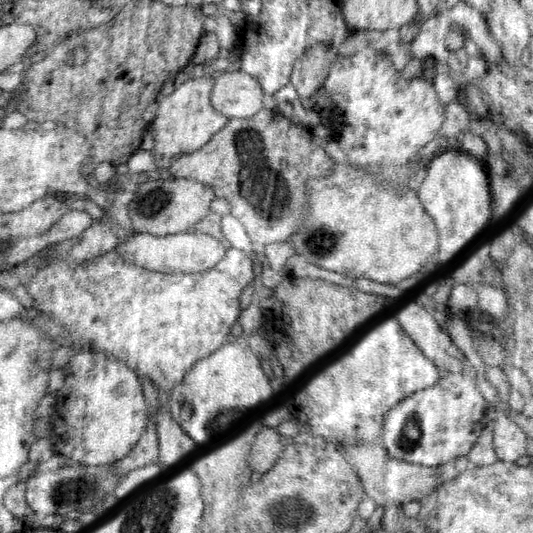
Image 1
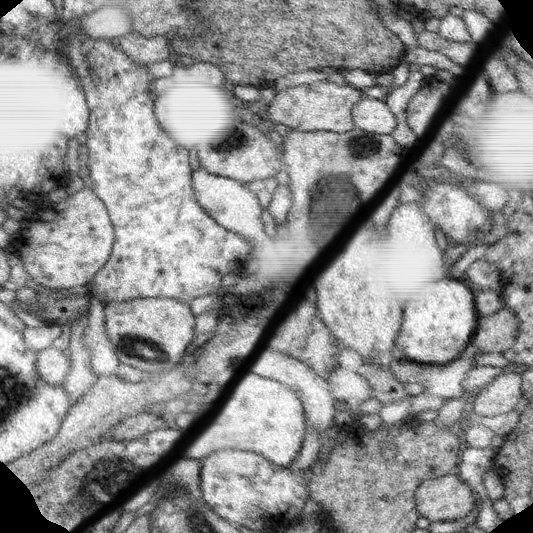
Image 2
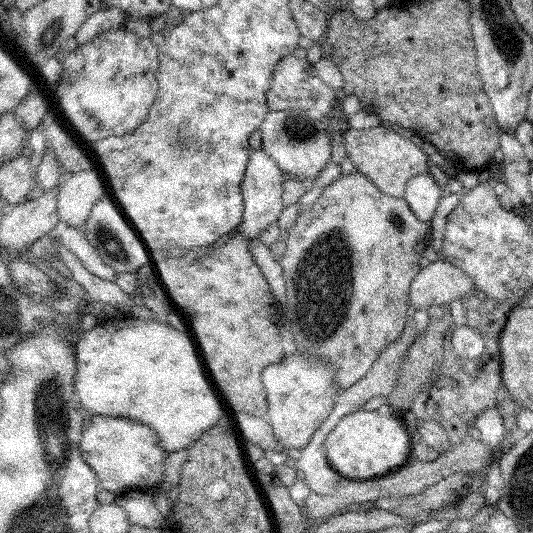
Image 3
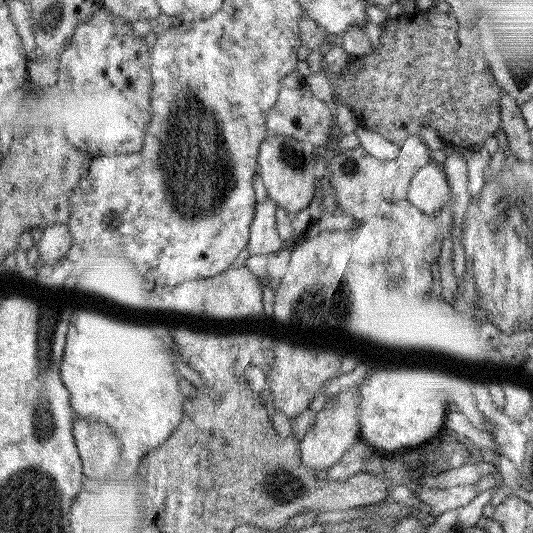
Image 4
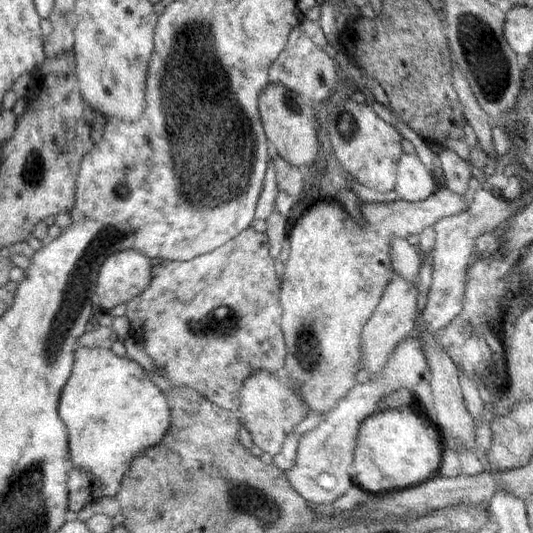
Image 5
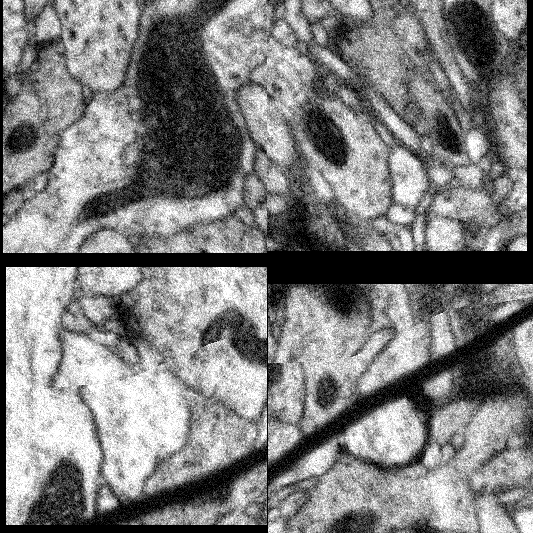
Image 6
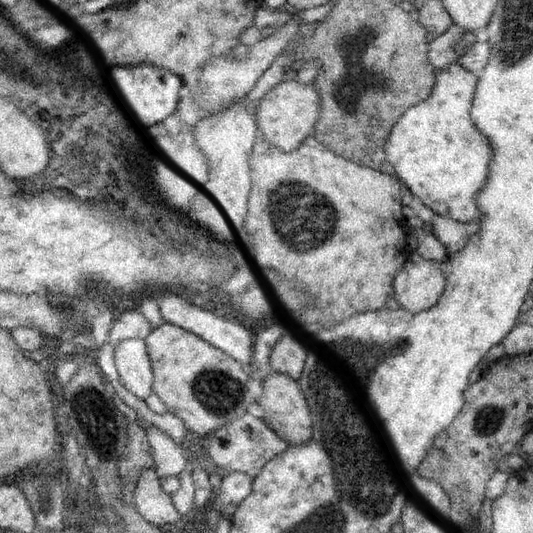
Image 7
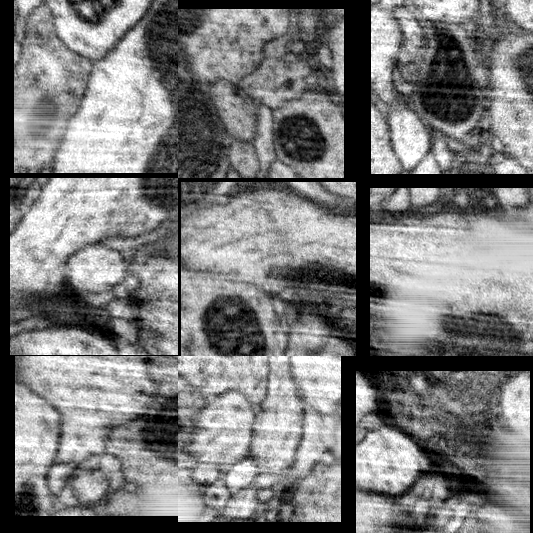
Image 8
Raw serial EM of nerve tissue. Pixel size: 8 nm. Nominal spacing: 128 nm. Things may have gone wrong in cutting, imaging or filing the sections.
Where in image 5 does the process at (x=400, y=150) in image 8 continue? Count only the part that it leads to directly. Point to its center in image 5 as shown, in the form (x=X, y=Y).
(x=416, y=182)

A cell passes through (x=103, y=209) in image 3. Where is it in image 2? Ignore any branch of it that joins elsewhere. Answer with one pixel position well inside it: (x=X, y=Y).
(x=146, y=332)

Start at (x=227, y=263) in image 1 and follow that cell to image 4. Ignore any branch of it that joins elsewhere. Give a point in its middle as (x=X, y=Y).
(x=189, y=211)

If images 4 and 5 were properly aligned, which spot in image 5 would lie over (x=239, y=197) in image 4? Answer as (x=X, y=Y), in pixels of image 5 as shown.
(x=253, y=160)

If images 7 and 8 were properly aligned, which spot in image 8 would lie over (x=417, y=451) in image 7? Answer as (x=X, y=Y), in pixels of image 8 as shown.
(x=98, y=93)

